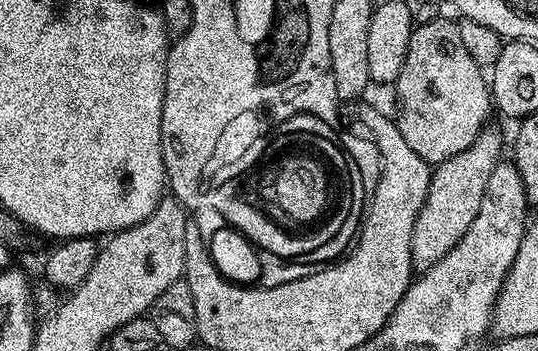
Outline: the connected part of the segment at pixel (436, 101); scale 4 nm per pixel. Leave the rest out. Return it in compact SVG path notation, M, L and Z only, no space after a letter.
M436 19L424 25L415 25L411 30L409 51L405 55L405 67L401 67L401 75L393 82L395 97L399 100L399 117L397 124L405 143L421 155L428 165L440 165L453 155L461 155L473 139L485 128L486 119L493 113L493 98L491 87L484 70L469 55L469 47L461 43L461 31L453 20Z

